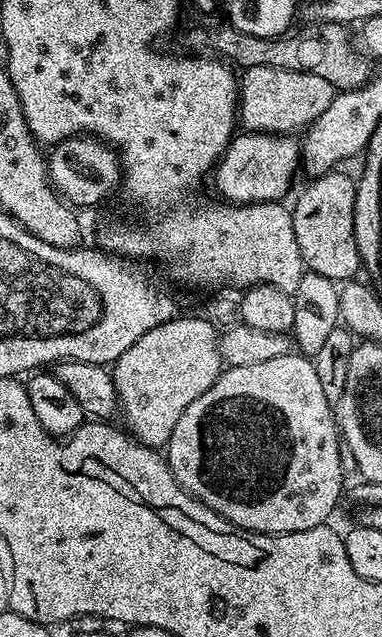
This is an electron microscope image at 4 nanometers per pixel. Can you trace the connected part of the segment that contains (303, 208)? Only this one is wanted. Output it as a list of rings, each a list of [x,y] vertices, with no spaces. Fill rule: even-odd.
[[[332,171],[324,177],[314,178],[311,186],[293,204],[291,218],[304,266],[312,273],[325,275],[325,279],[346,283],[361,269],[353,225],[356,178],[339,172],[343,171]]]

